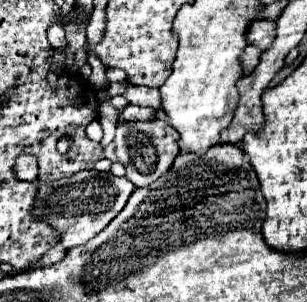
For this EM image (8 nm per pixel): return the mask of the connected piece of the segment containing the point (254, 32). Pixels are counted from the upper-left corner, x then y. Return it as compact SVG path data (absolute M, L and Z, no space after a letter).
M253 21L245 31L245 39L249 45L267 49L269 41L273 41L273 21Z

